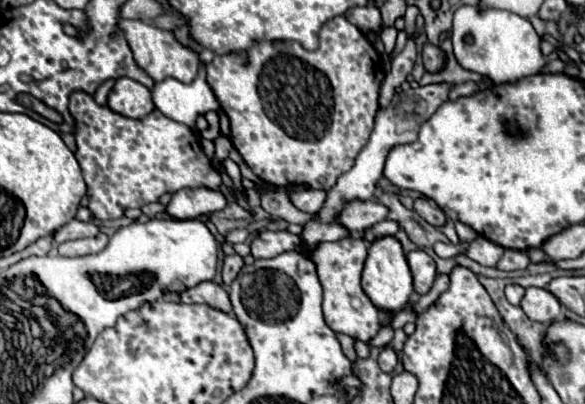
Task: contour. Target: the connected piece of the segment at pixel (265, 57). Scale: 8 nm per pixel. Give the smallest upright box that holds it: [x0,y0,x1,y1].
[207,17,383,189]

